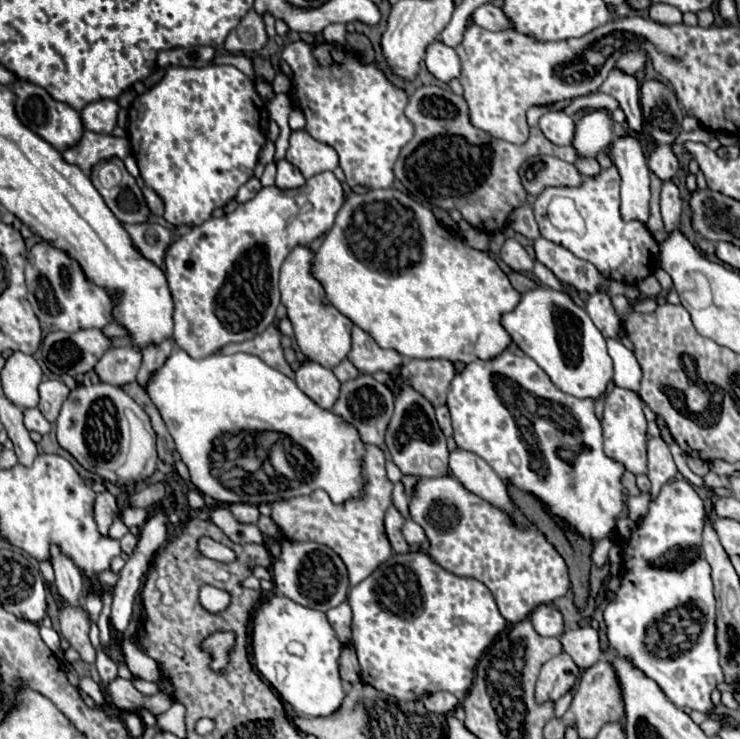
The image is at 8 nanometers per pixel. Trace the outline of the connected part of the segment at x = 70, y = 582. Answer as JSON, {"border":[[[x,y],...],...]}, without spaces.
{"border":[[[51,548],[51,562],[55,568],[55,588],[63,602],[71,606],[81,606],[83,600],[83,574],[75,564],[57,548]]]}

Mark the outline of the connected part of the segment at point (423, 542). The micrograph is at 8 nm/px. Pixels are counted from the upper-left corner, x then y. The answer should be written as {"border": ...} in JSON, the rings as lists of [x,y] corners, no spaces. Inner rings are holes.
{"border":[[[407,518],[405,526],[403,526],[403,536],[405,536],[405,540],[407,540],[409,546],[417,544],[421,548],[427,548],[427,536],[425,536],[423,528],[417,522],[413,522],[411,518]]]}

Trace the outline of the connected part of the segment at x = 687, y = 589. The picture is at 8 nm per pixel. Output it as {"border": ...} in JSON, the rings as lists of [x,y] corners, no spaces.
{"border":[[[679,478],[671,484],[663,484],[659,494],[649,502],[647,514],[640,519],[629,538],[623,538],[623,568],[621,568],[621,586],[615,592],[615,600],[607,604],[603,618],[607,626],[609,646],[623,658],[631,660],[635,668],[639,668],[647,678],[659,684],[663,694],[679,708],[689,706],[691,710],[711,712],[711,692],[717,686],[717,680],[723,680],[723,670],[719,664],[719,648],[715,644],[715,596],[713,596],[713,580],[711,566],[703,560],[701,554],[693,558],[681,558],[679,562],[667,564],[651,564],[651,554],[663,557],[667,551],[683,552],[701,546],[701,530],[703,530],[703,500],[695,492],[695,488]]]}

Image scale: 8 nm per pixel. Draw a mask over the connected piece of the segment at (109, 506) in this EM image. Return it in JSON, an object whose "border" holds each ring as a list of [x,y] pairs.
{"border":[[[111,492],[97,494],[97,500],[95,500],[95,522],[99,526],[99,532],[107,534],[107,530],[113,524],[115,518],[117,518],[115,496]]]}

